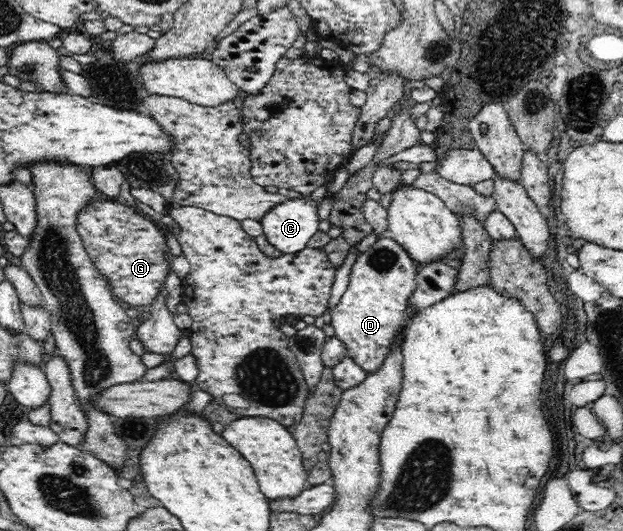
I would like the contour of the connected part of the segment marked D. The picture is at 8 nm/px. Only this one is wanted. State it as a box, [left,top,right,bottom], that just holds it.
[330,234,417,374]

